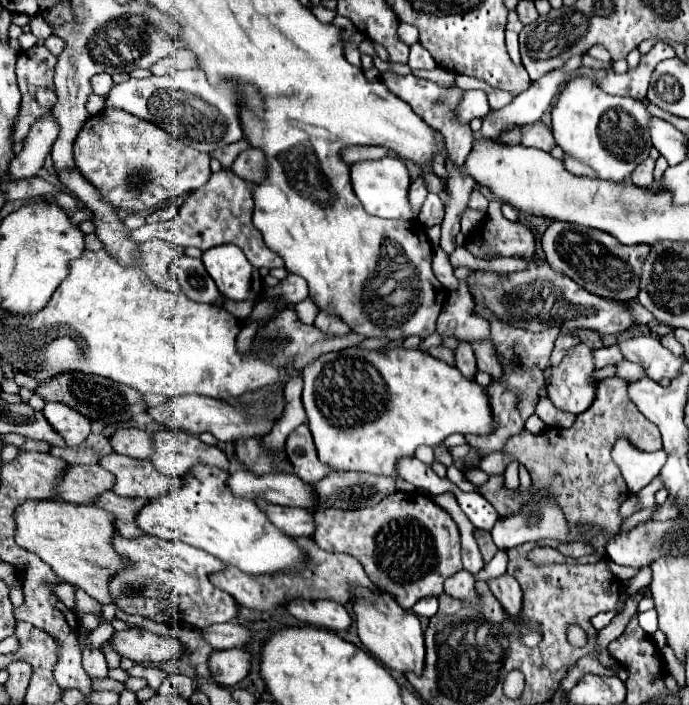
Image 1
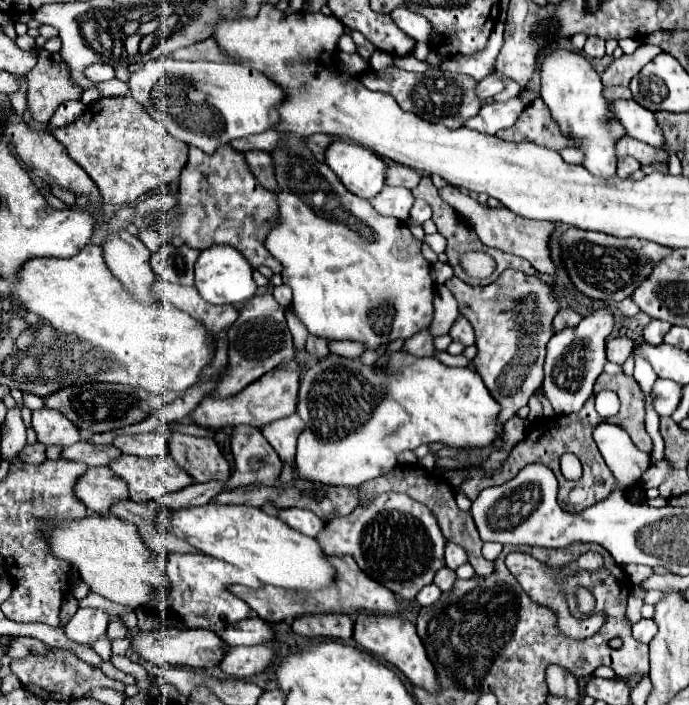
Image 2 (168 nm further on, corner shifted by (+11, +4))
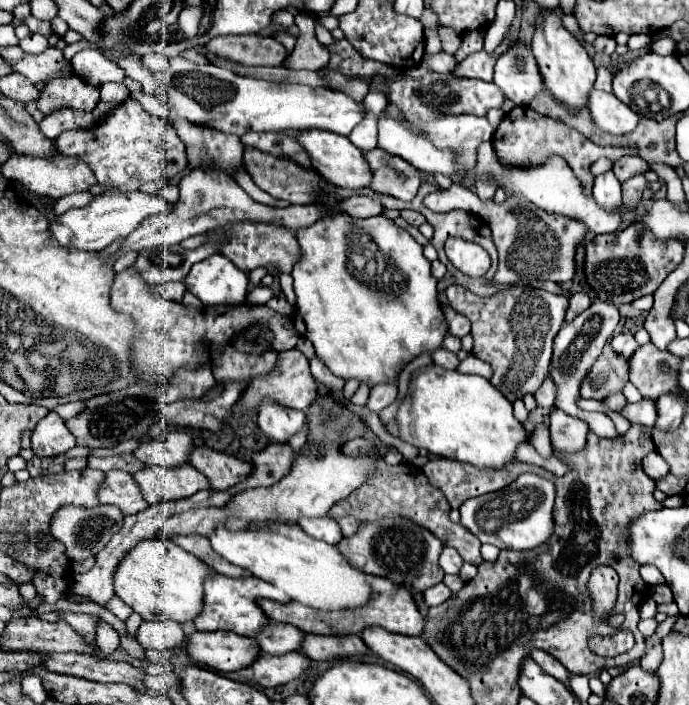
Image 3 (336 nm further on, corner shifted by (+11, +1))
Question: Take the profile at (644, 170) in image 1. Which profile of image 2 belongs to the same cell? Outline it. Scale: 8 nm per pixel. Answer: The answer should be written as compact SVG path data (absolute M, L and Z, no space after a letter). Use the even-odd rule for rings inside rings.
M620 158L618 160L618 172L616 172L616 174L620 174L618 178L628 178L636 170L640 170L640 162L636 162L634 158Z

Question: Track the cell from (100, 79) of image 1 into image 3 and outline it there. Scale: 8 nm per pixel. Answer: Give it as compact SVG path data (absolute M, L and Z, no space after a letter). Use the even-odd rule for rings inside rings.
M84 49L84 51L76 53L70 63L72 63L74 75L78 75L80 79L84 79L96 87L110 83L110 81L120 83L126 77L124 71L114 61L106 59L96 49Z

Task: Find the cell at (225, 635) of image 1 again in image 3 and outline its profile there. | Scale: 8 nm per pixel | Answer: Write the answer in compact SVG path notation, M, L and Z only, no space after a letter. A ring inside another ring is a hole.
M268 623L262 631L254 637L260 651L268 655L284 655L290 651L298 651L302 643L302 631L286 625L286 623Z

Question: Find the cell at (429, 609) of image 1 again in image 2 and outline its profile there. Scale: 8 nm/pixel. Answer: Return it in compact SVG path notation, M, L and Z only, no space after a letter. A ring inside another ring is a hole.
M428 584L428 586L424 586L420 592L418 592L418 596L416 596L416 602L420 604L420 606L430 606L430 604L434 604L438 598L440 598L440 588L436 586L436 584Z

